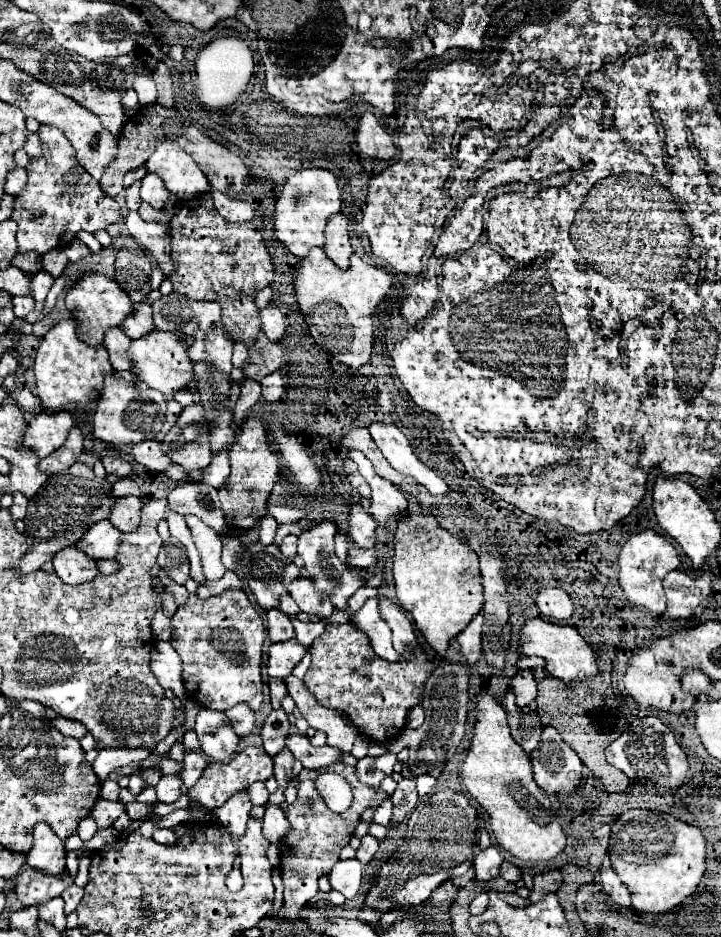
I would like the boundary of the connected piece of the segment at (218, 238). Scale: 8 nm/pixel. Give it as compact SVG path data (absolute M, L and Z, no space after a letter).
M209 192L181 202L169 228L171 258L175 262L175 272L169 276L173 290L191 296L193 300L219 302L223 326L231 338L235 342L243 342L247 348L255 344L261 330L255 294L267 288L275 278L275 268L261 232L251 224L225 222L217 214Z

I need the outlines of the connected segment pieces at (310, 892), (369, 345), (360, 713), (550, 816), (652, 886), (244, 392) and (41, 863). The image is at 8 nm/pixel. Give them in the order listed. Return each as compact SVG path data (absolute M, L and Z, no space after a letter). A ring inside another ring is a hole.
M347 764L327 766L319 772L317 770L303 770L299 774L299 780L301 780L301 784L297 790L297 800L293 802L293 806L289 806L289 810L285 814L287 820L291 822L293 830L285 836L285 840L279 846L279 850L281 850L281 878L285 884L285 890L283 890L285 912L299 912L299 910L303 910L303 906L307 906L317 896L317 892L319 892L317 878L331 872L331 866L335 866L341 848L349 844L349 840L359 824L361 812L367 806L379 806L381 800L385 798L383 794L379 794L379 788L371 788L371 786L365 786L363 782L359 782L355 766L347 766ZM325 772L341 774L351 784L351 790L355 792L351 808L343 814L331 812L315 788L315 778L319 774L325 774ZM307 800L313 802L313 808L307 808Z
M311 250L311 254L301 260L295 278L297 302L309 324L311 336L325 352L351 368L361 368L369 362L375 342L377 308L389 296L391 288L391 274L365 264L357 254L351 256L347 270L339 270L323 250Z
M355 622L331 624L309 646L313 660L303 682L325 708L347 714L363 736L375 742L387 742L405 728L409 710L421 704L423 684L433 672L433 664L419 647L409 648L413 656L406 661L387 662L371 650L369 638Z
M489 694L479 696L475 734L473 734L473 740L471 740L469 754L467 754L467 758L463 762L463 768L461 768L461 778L463 778L463 784L465 784L467 792L491 816L491 830L495 832L497 844L503 846L505 850L509 850L513 856L517 856L525 862L547 862L547 860L553 860L557 854L561 854L565 850L567 836L565 836L565 832L559 824L559 816L557 816L555 808L551 806L549 796L533 780L531 760L529 760L527 752L511 738L505 710Z
M625 810L611 828L609 858L621 882L627 884L635 910L667 912L693 894L705 874L705 836L697 826L663 812Z
M245 380L243 386L241 386L241 396L239 396L239 402L237 402L237 408L235 408L235 418L237 422L241 424L245 418L245 412L255 406L257 402L261 402L263 396L261 396L261 384L255 382L255 380Z
M45 822L35 824L33 830L33 848L27 854L27 864L43 874L63 876L67 872L65 866L65 846L63 840L47 826Z

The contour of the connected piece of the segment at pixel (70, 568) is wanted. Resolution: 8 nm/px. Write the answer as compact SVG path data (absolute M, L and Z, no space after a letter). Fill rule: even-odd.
M63 548L53 558L55 574L67 584L83 584L101 576L95 558L87 558L83 550Z

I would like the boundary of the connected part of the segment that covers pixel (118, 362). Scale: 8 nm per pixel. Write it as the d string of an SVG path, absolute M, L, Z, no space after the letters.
M111 328L105 334L105 348L109 350L109 358L115 370L131 370L133 362L127 358L127 350L129 350L131 338L127 338L127 334L123 334L121 328Z

